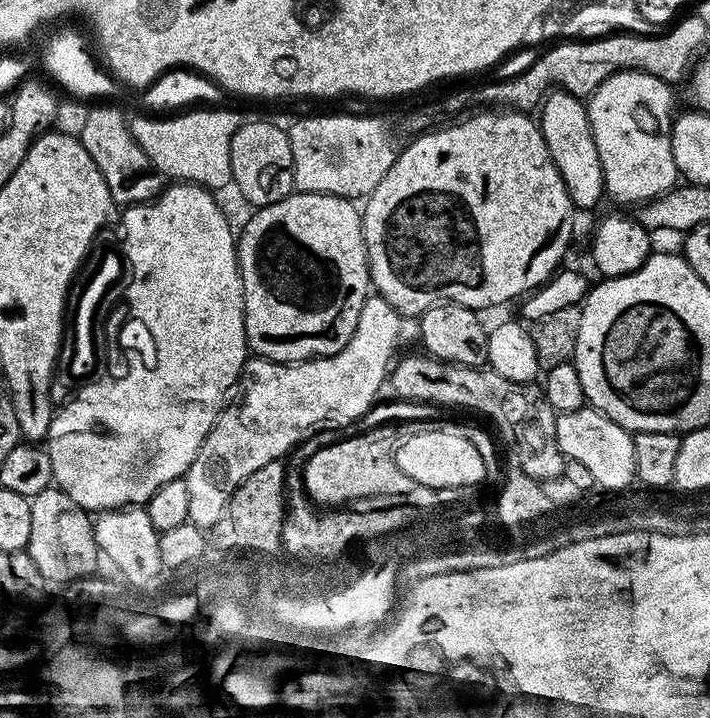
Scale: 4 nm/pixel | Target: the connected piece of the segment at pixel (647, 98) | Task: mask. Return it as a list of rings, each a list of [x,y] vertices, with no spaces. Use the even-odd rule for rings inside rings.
[[[615,72],[606,78],[586,100],[588,121],[594,134],[594,146],[598,146],[598,158],[604,171],[604,191],[610,197],[624,204],[639,206],[646,200],[653,200],[663,192],[677,187],[678,173],[672,157],[670,129],[673,117],[668,117],[672,108],[672,92],[667,83],[645,72]]]

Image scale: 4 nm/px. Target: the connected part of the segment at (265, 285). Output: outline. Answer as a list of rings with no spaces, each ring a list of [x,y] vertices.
[[[298,192],[282,198],[265,208],[257,208],[252,217],[238,232],[236,245],[236,265],[240,268],[242,298],[244,299],[244,329],[248,339],[249,353],[257,357],[273,360],[276,364],[301,364],[303,360],[319,360],[322,356],[338,354],[350,342],[362,314],[362,306],[370,295],[370,277],[368,275],[368,255],[364,241],[364,221],[359,207],[355,208],[351,199],[342,196],[331,196],[321,192]]]

